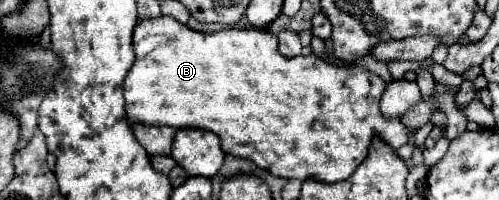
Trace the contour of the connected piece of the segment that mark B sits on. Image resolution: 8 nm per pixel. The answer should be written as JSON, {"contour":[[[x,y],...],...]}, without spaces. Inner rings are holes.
{"contour":[[[155,17],[155,19],[143,19],[135,25],[133,31],[133,45],[137,49],[137,59],[131,67],[131,71],[127,73],[127,81],[123,83],[125,89],[125,97],[127,97],[127,105],[125,105],[125,113],[127,113],[127,123],[135,125],[135,123],[147,123],[147,125],[169,125],[173,129],[189,129],[189,127],[197,127],[197,129],[207,129],[213,131],[215,135],[219,135],[221,139],[221,147],[225,153],[231,153],[235,157],[243,157],[253,161],[257,167],[269,171],[275,177],[283,177],[283,179],[319,179],[325,183],[337,183],[347,179],[357,167],[359,163],[367,157],[367,149],[371,145],[371,135],[377,133],[381,135],[383,141],[387,141],[389,145],[393,145],[395,149],[399,149],[401,145],[405,145],[409,141],[409,131],[401,127],[399,121],[387,121],[381,111],[379,111],[379,99],[385,91],[385,81],[361,67],[333,67],[329,63],[325,63],[323,59],[319,59],[317,55],[299,55],[299,57],[285,57],[279,53],[277,49],[277,37],[273,33],[269,33],[267,29],[239,29],[239,27],[231,27],[231,29],[223,29],[223,31],[215,31],[215,33],[201,33],[201,31],[193,31],[189,29],[185,23],[179,23],[173,17]]]}

